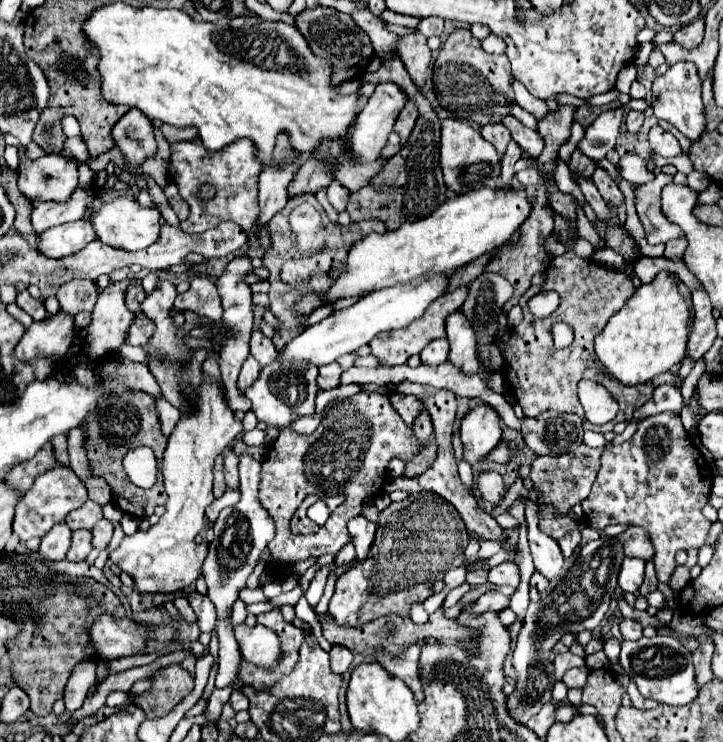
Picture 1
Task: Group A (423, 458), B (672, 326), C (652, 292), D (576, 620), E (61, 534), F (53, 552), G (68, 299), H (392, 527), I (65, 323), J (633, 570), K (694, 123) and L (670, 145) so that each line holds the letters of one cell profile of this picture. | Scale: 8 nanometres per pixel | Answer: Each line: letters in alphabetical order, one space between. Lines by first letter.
A
B C
D
E F
G
H
I
J
K
L

